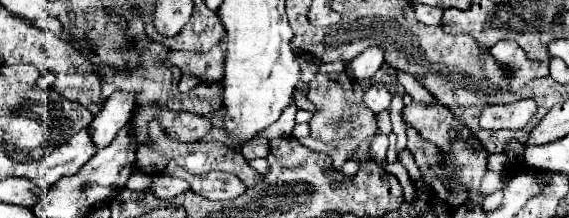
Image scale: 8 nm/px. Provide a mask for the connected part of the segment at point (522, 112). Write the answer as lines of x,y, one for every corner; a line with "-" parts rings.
521,99
509,105
487,105
479,115
480,126
484,129
521,129
537,113
537,105
531,99

